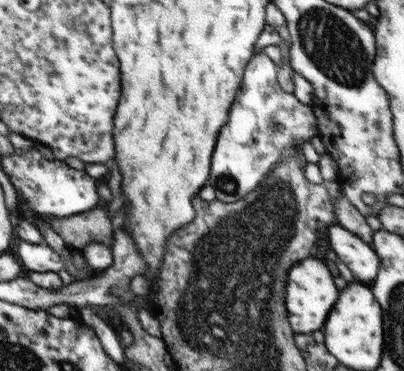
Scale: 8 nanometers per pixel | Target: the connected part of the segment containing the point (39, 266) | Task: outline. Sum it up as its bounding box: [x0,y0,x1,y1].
[18,240,65,274]

